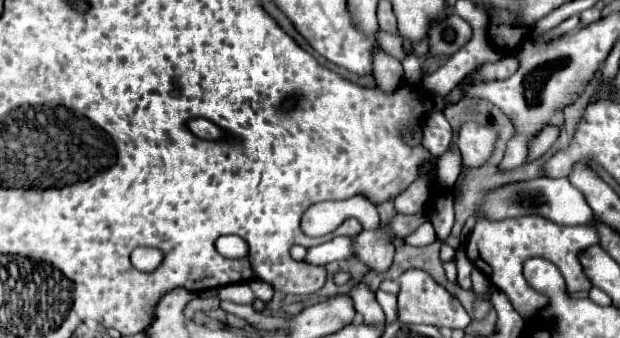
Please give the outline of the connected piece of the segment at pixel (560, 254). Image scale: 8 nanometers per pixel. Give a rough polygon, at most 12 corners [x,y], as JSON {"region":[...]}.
{"region":[[537,215],[481,219],[465,252],[493,287],[531,319],[547,299],[523,263],[559,267],[569,293],[589,291],[577,253],[591,227]]}

